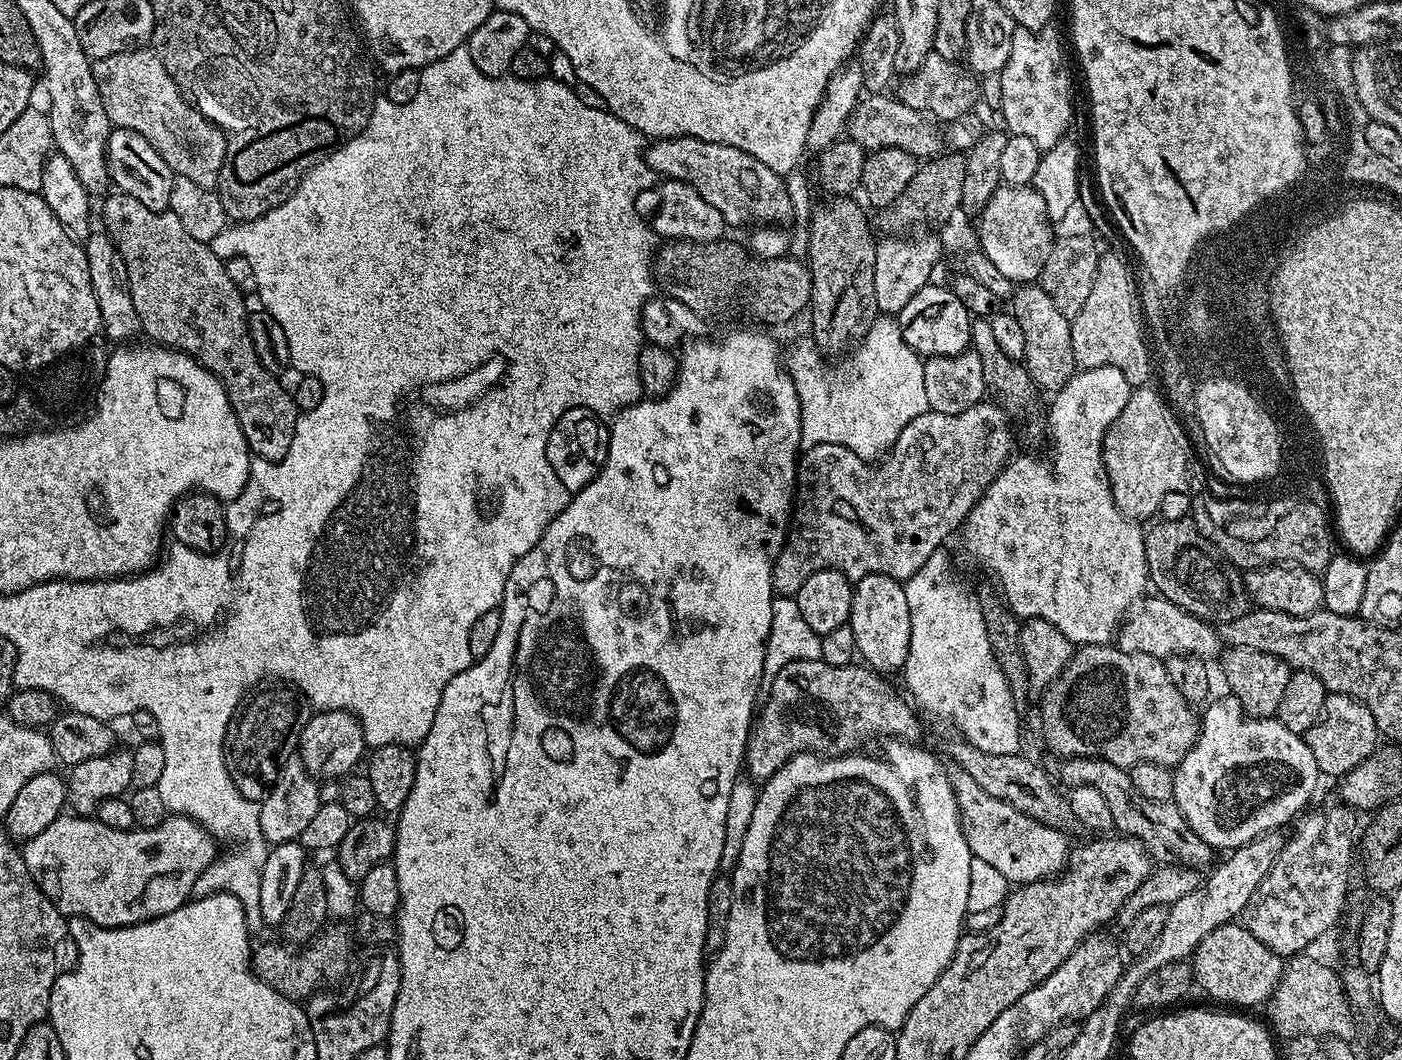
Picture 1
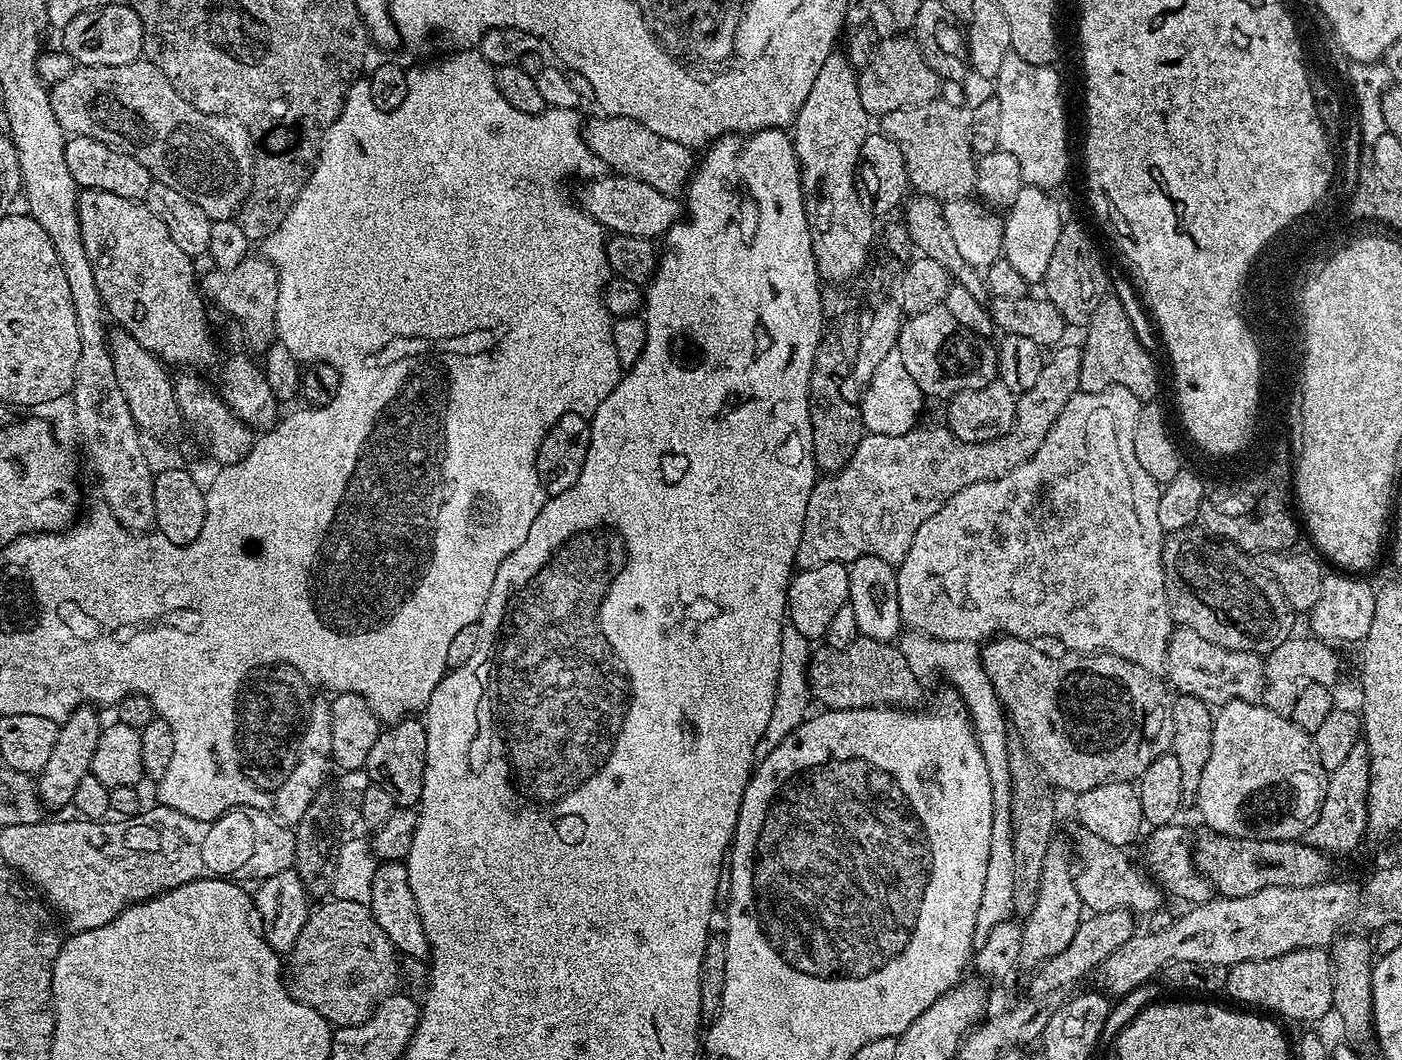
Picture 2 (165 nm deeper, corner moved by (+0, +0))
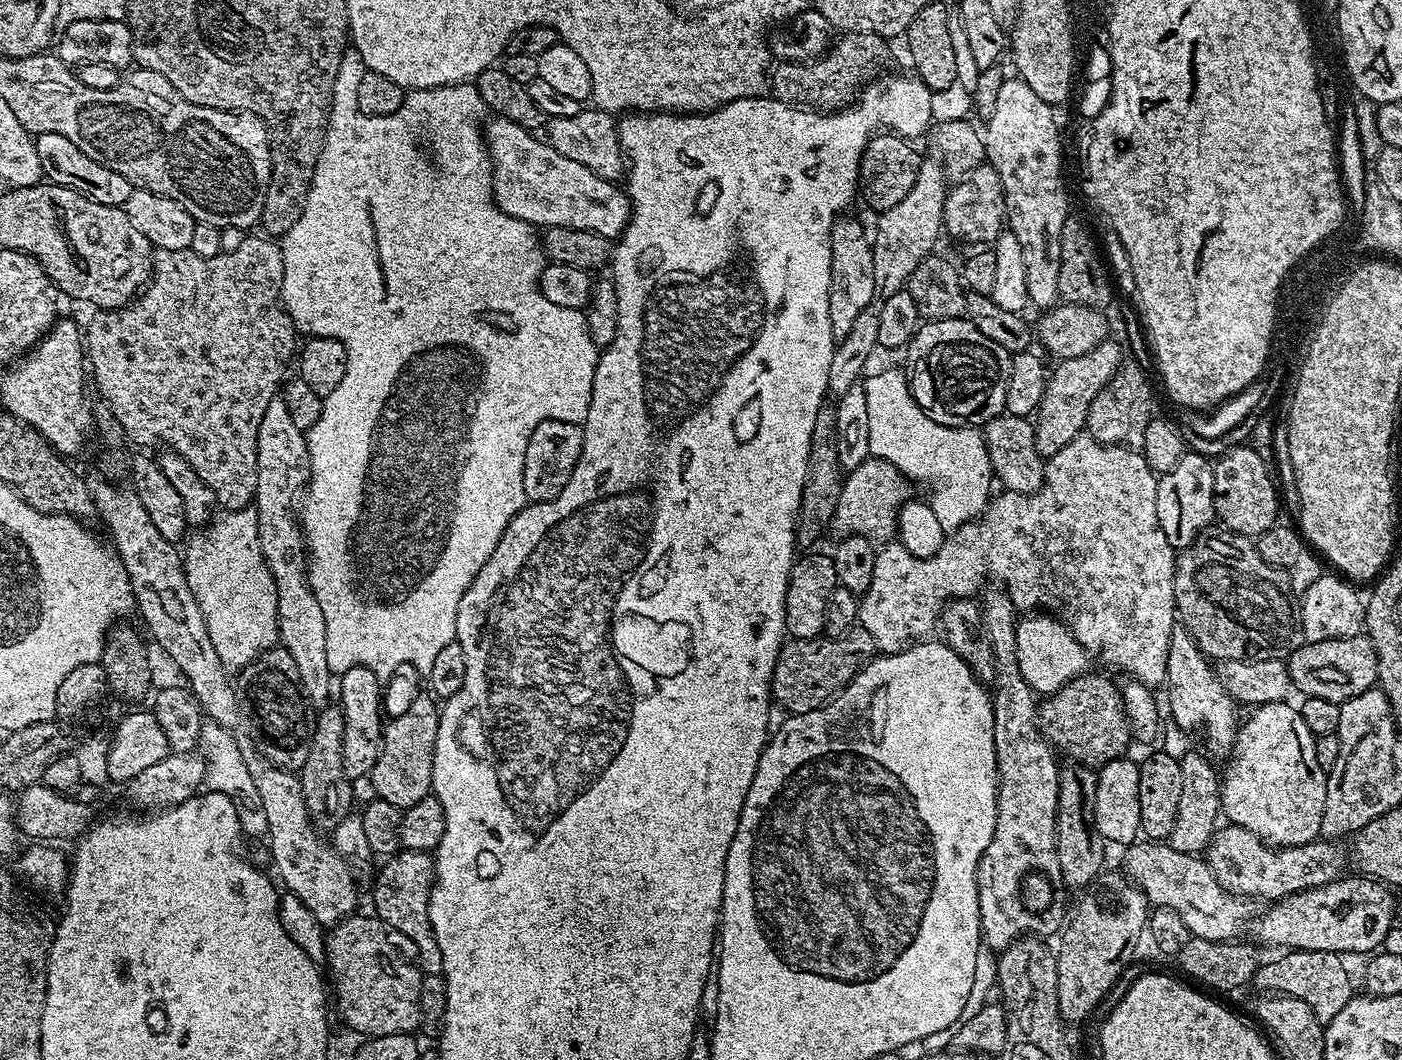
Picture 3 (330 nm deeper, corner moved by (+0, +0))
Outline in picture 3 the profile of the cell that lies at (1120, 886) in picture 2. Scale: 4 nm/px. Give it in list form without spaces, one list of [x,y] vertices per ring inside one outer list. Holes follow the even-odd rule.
[[[1136,842],[1127,849],[1123,871],[1144,892],[1152,906],[1170,906],[1182,918],[1191,935],[1198,939],[1235,941],[1244,920],[1251,921],[1254,911],[1247,899],[1227,892],[1214,878],[1207,859],[1190,852],[1174,850],[1166,842]]]

